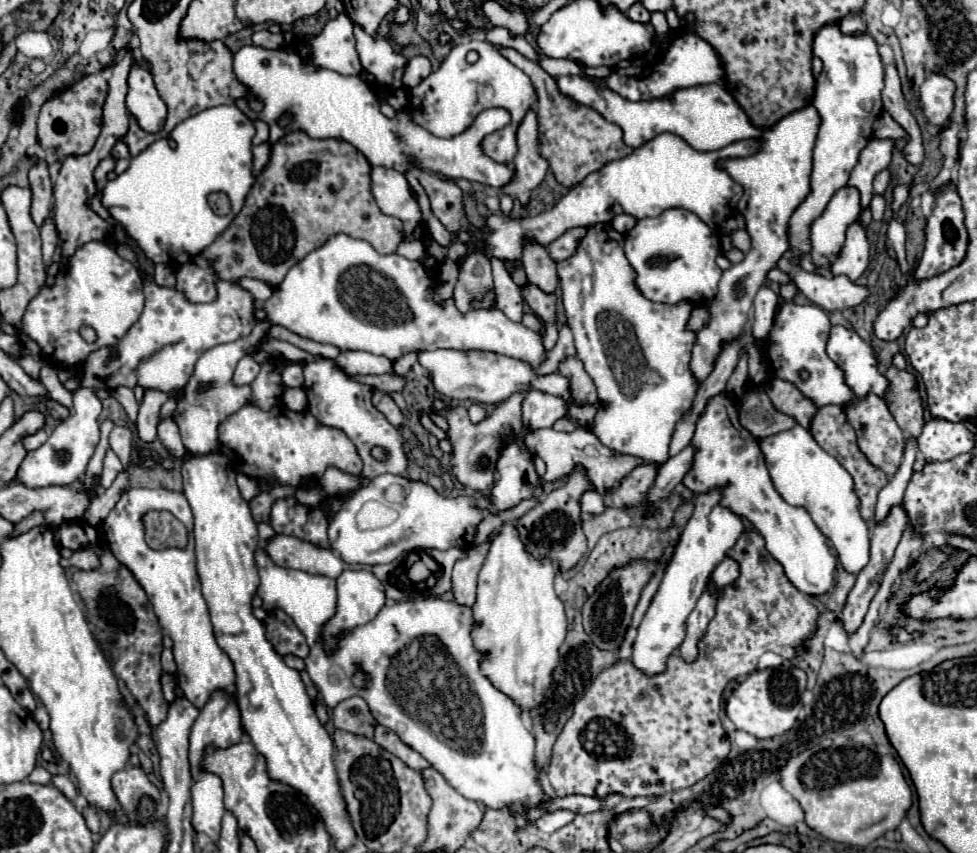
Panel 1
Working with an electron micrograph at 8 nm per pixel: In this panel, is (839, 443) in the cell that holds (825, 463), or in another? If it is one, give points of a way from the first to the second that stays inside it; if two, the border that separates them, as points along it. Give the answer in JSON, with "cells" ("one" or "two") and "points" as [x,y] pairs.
{"cells":"two","points":[[807,426],[813,438],[815,438],[815,442],[825,452],[831,454],[853,477],[854,489],[859,497],[861,516],[863,520],[870,524]]}

